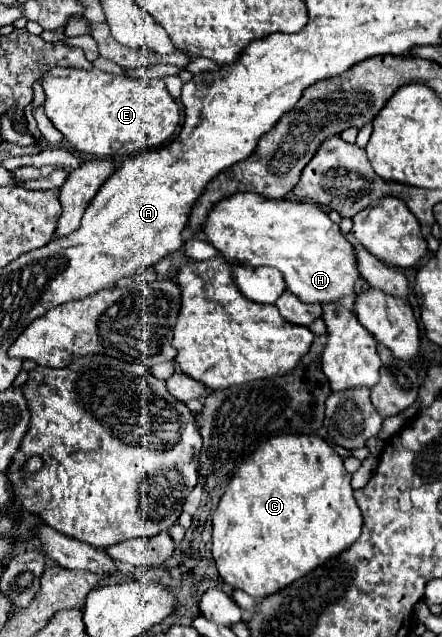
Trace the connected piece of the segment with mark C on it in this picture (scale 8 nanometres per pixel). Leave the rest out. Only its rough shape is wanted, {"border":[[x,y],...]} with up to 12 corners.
{"border":[[278,435],[212,515],[222,581],[262,601],[362,513],[324,439]]}

